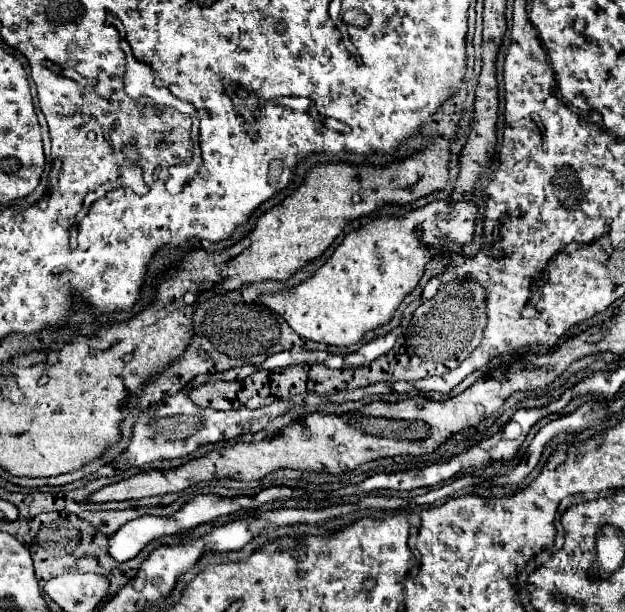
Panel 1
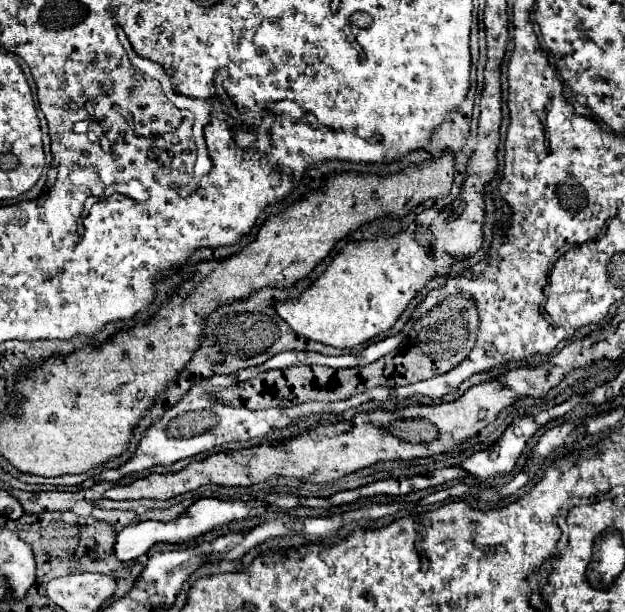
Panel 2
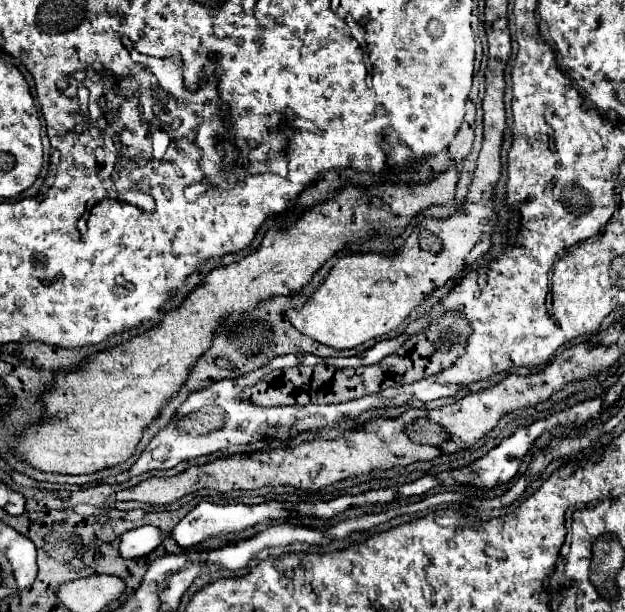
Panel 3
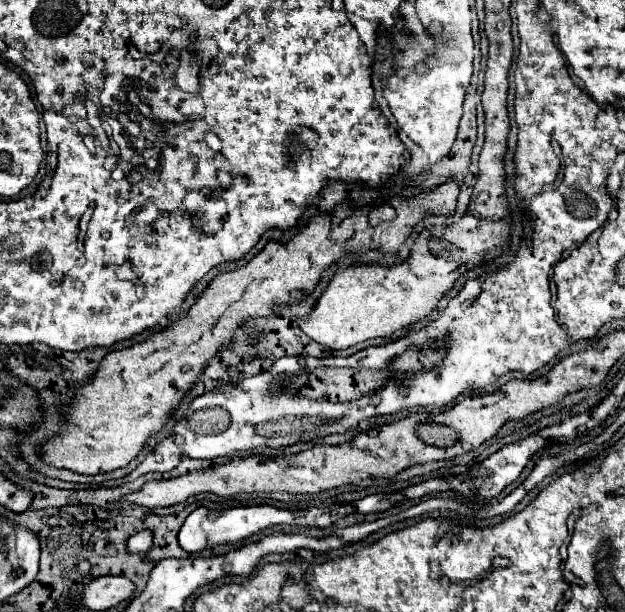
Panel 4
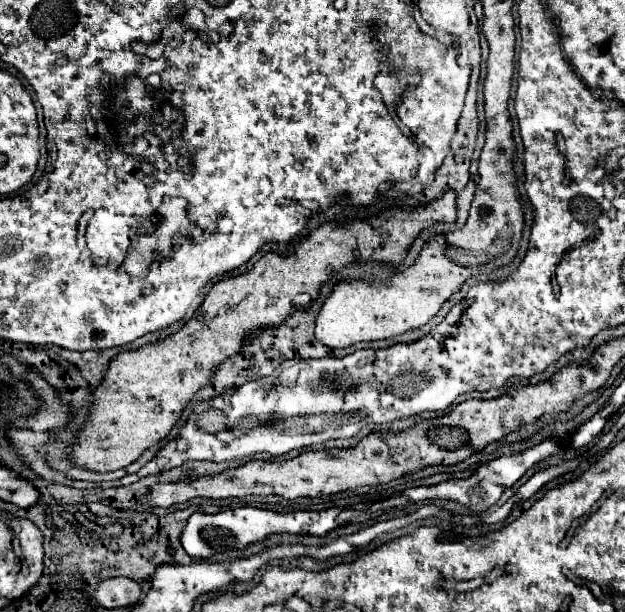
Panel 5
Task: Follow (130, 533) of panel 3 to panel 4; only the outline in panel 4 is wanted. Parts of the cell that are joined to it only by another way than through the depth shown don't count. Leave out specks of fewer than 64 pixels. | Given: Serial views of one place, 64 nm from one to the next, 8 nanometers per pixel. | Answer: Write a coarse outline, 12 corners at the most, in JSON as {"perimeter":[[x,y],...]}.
{"perimeter":[[142,530],[126,542],[128,552],[144,554],[152,548],[152,532]]}

